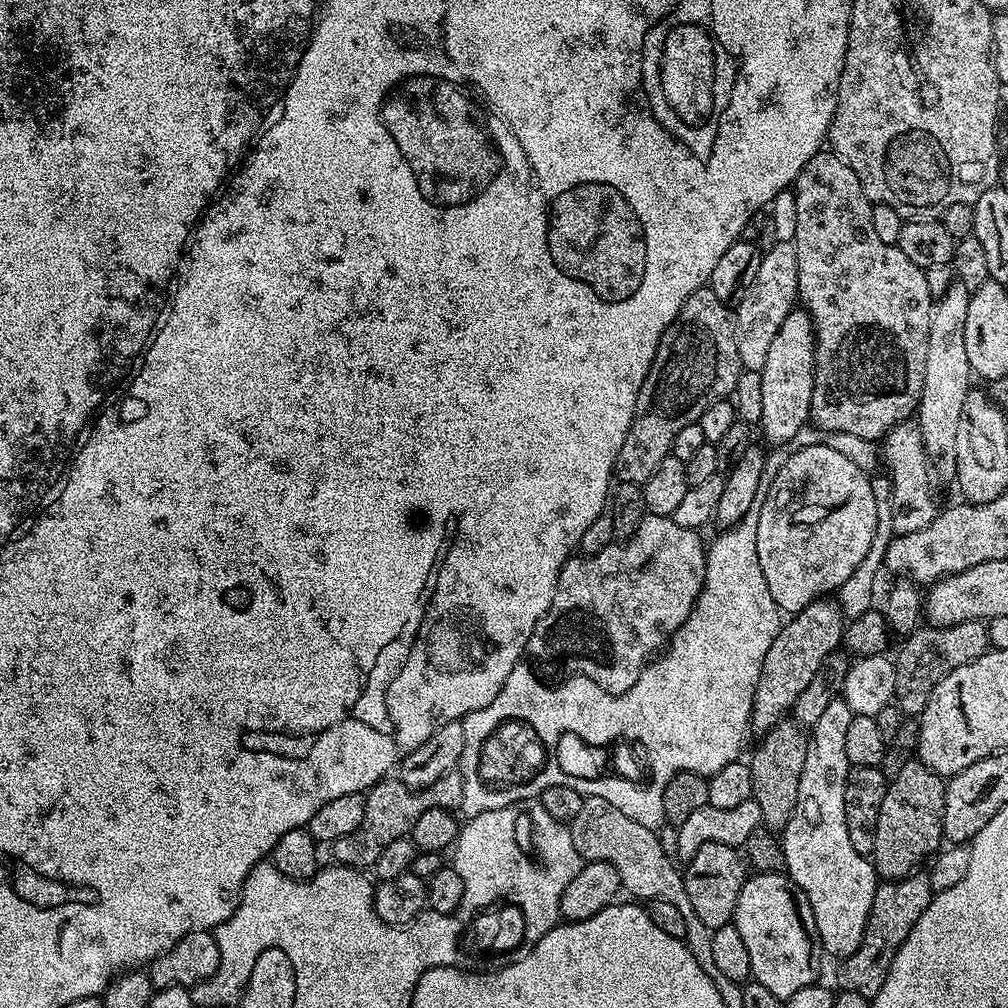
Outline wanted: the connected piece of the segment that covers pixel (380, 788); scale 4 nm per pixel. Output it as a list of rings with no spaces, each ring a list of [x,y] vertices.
[[[458,770],[442,774],[438,782],[425,788],[407,788],[399,778],[385,778],[379,780],[373,788],[366,792],[366,815],[362,818],[358,830],[346,834],[342,838],[333,840],[330,851],[337,865],[345,868],[371,869],[378,862],[378,854],[390,846],[398,838],[408,836],[414,822],[426,814],[431,808],[447,808],[456,810],[464,802],[464,779]]]

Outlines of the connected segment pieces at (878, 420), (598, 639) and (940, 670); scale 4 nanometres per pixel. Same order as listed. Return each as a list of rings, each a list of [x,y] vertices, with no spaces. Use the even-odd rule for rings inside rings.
[[[828,150],[816,153],[810,162],[798,174],[794,185],[796,205],[798,206],[798,230],[794,230],[794,243],[798,254],[798,300],[803,311],[812,320],[812,328],[816,332],[816,373],[814,374],[814,390],[812,391],[811,423],[822,430],[841,432],[842,434],[858,434],[858,438],[879,441],[888,435],[898,424],[905,423],[908,416],[920,407],[920,395],[926,378],[926,346],[930,342],[930,318],[934,297],[926,282],[925,269],[914,266],[906,254],[902,254],[899,246],[882,242],[874,231],[872,217],[873,203],[862,190],[854,170],[845,164],[839,156]]]
[[[645,515],[643,522],[630,539],[608,544],[593,556],[583,554],[569,556],[568,561],[564,563],[558,574],[558,582],[550,606],[546,610],[546,614],[542,614],[542,618],[534,626],[534,634],[530,634],[530,642],[527,646],[530,656],[532,652],[532,656],[536,660],[564,660],[565,666],[569,668],[567,670],[569,673],[590,678],[608,692],[625,692],[630,686],[634,686],[634,682],[640,677],[643,668],[665,647],[672,635],[683,626],[690,610],[696,605],[696,599],[704,585],[704,565],[706,563],[706,544],[705,541],[700,541],[700,535],[701,533],[697,529],[678,526],[670,516]]]
[[[983,620],[958,622],[945,628],[920,626],[915,632],[903,637],[901,644],[904,645],[901,646],[900,653],[894,656],[897,672],[894,703],[908,718],[919,717],[926,702],[930,702],[930,694],[934,694],[934,686],[938,686],[938,682],[942,682],[950,670],[958,670],[958,666],[974,662],[990,648],[988,625]]]

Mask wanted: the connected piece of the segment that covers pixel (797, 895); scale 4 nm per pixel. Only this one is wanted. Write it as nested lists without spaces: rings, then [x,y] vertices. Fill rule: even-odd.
[[[756,872],[745,879],[738,894],[735,928],[752,967],[751,979],[766,986],[774,998],[783,1002],[798,990],[817,983],[822,949],[814,910],[810,910],[806,894],[787,874]]]

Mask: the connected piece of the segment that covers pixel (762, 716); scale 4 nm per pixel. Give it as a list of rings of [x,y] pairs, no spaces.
[[[821,598],[806,605],[789,619],[792,620],[789,624],[787,621],[781,627],[774,642],[770,642],[770,650],[766,650],[752,703],[751,727],[755,731],[757,728],[757,733],[769,732],[779,720],[791,713],[794,702],[798,702],[798,694],[802,694],[814,674],[820,672],[824,659],[841,647],[846,621],[839,603],[832,601],[831,604],[830,601],[831,599]]]

